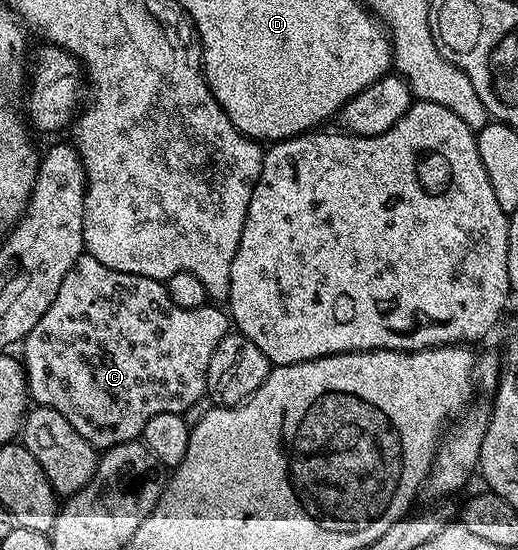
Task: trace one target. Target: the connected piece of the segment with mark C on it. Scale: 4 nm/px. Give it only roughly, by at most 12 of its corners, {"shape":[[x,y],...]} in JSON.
{"shape":[[84,256],[21,343],[91,446],[204,401],[226,309]]}

